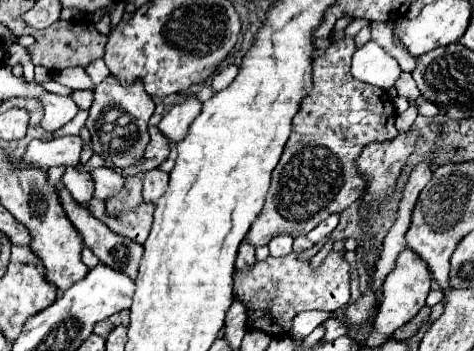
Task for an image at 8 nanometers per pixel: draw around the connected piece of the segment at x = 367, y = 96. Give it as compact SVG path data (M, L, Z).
M342 37L340 41L332 43L324 55L318 55L314 59L314 87L308 93L308 97L302 101L298 115L294 115L292 133L284 147L282 159L274 169L266 203L260 215L254 219L250 233L246 235L246 241L252 243L254 247L264 247L270 243L272 237L284 233L292 237L306 235L328 215L342 213L344 209L348 209L354 201L358 201L358 197L364 191L364 179L360 179L358 169L354 165L362 147L372 141L388 141L398 135L394 127L396 107L390 95L380 87L370 87L368 83L362 83L350 75L350 59L354 51L356 51L354 39Z

